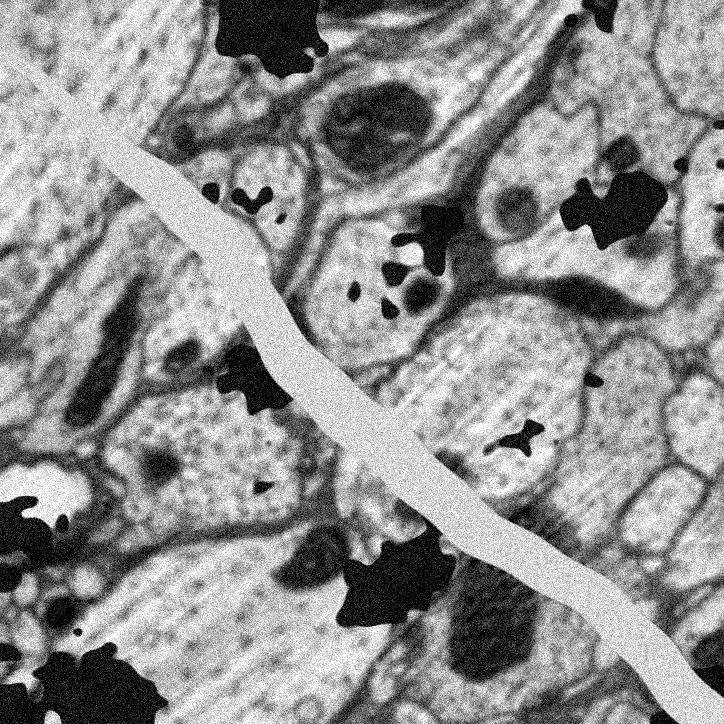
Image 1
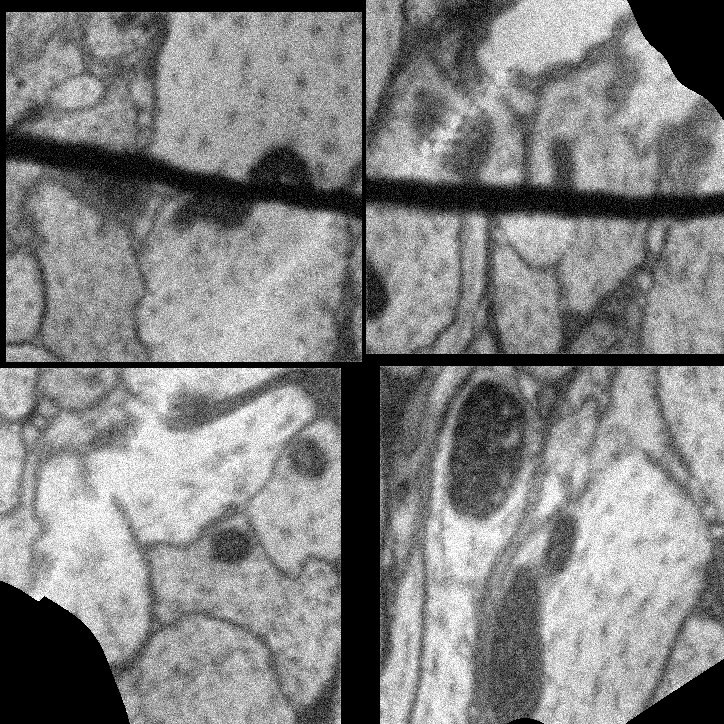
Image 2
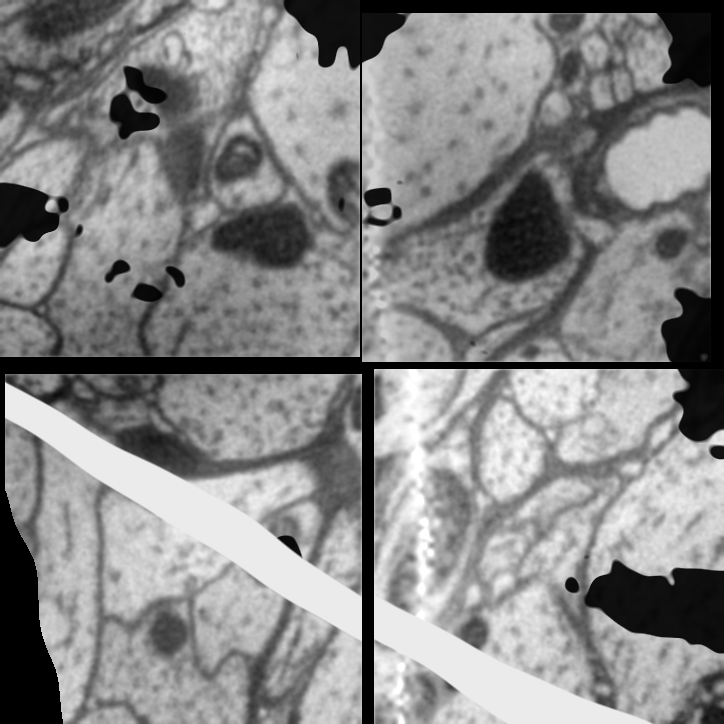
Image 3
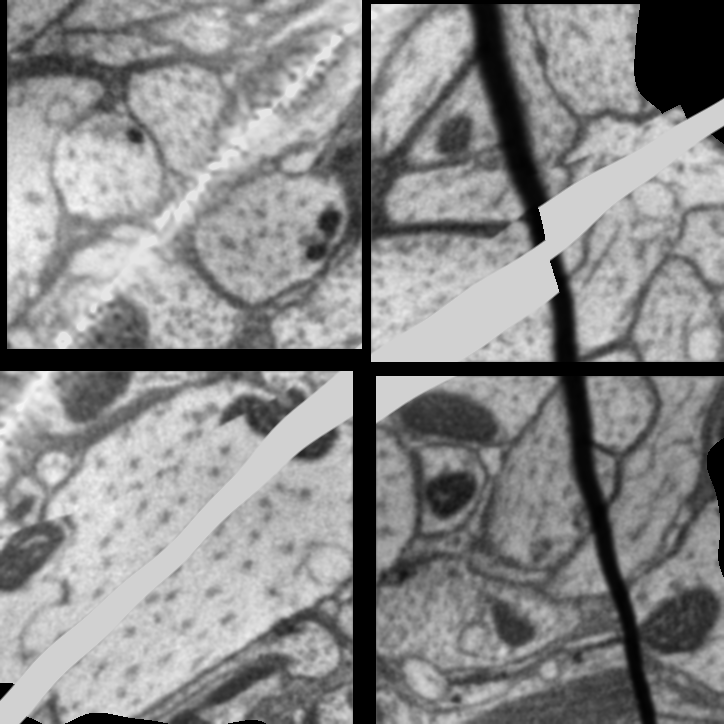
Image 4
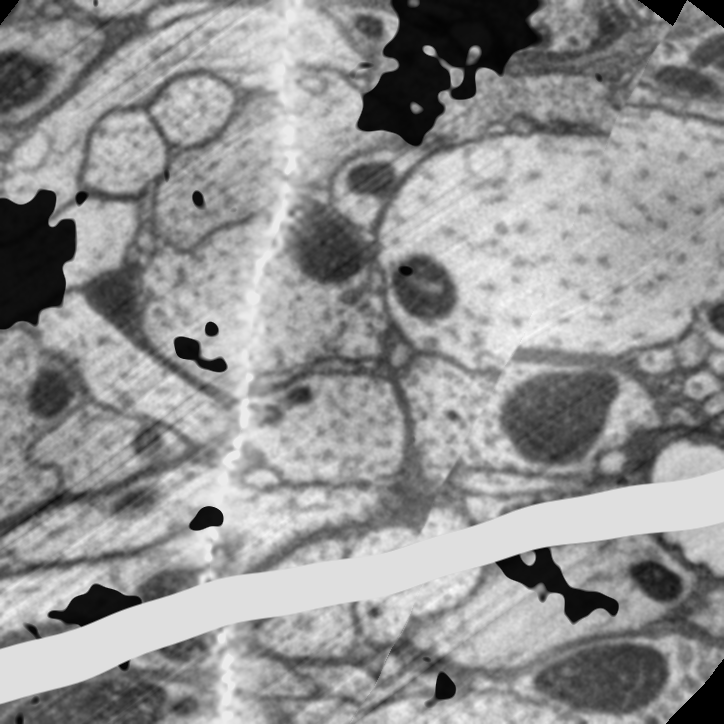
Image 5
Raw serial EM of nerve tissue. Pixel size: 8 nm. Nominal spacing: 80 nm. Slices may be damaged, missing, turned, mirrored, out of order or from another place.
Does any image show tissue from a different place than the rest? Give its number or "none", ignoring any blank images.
none

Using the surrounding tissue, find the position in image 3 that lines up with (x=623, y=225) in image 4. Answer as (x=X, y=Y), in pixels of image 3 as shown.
(x=73, y=572)

